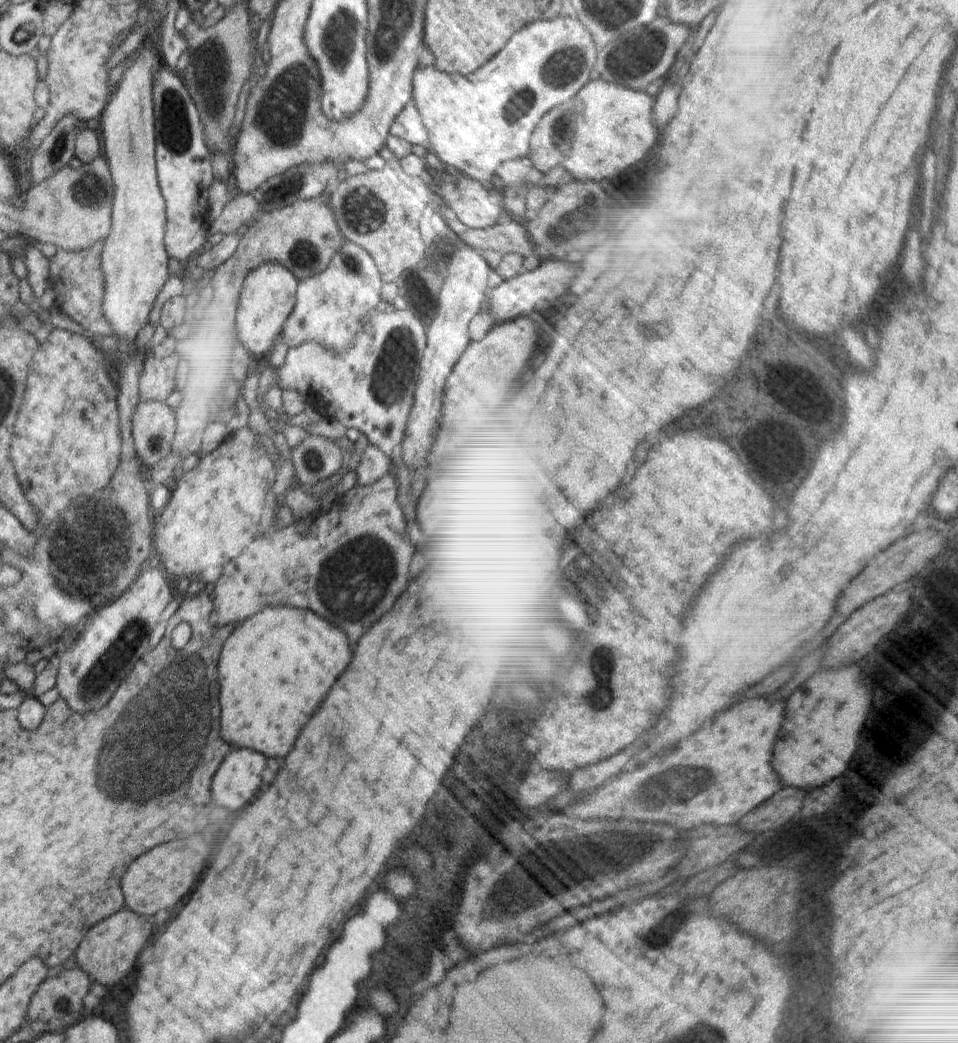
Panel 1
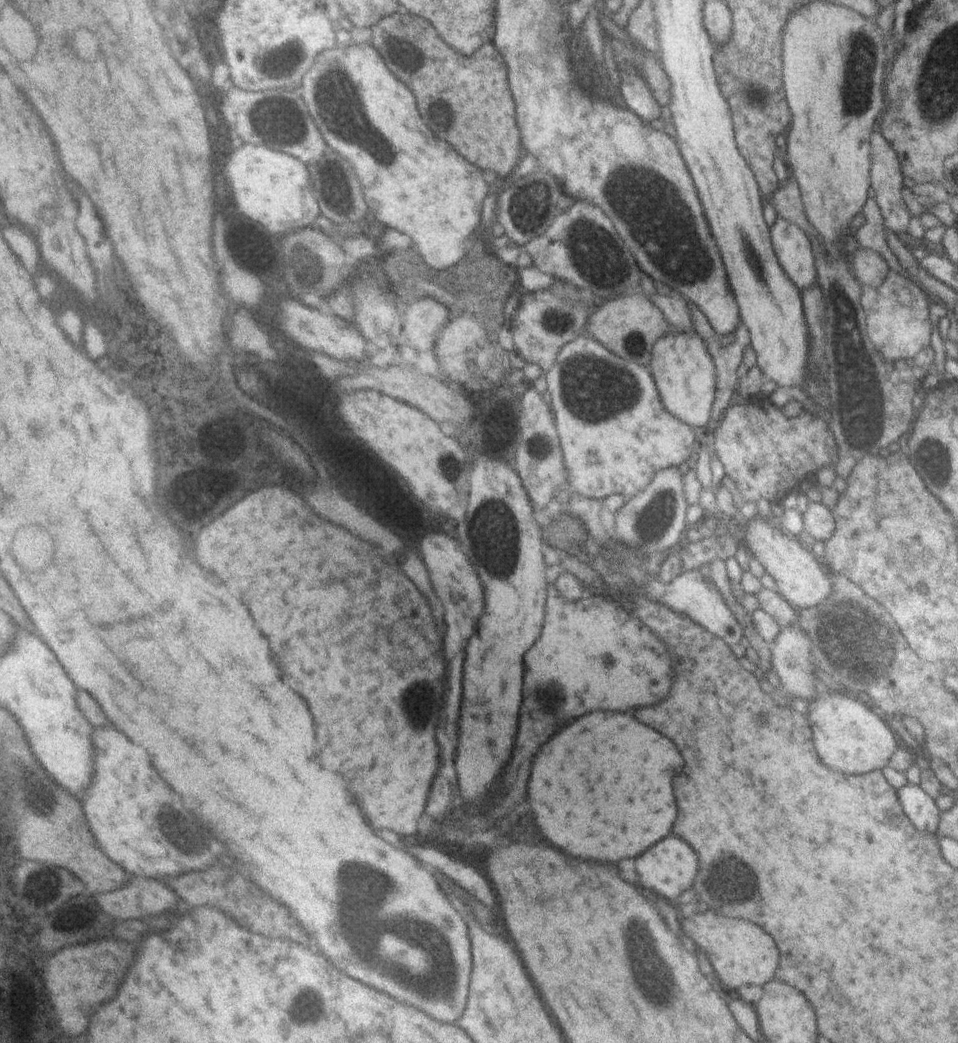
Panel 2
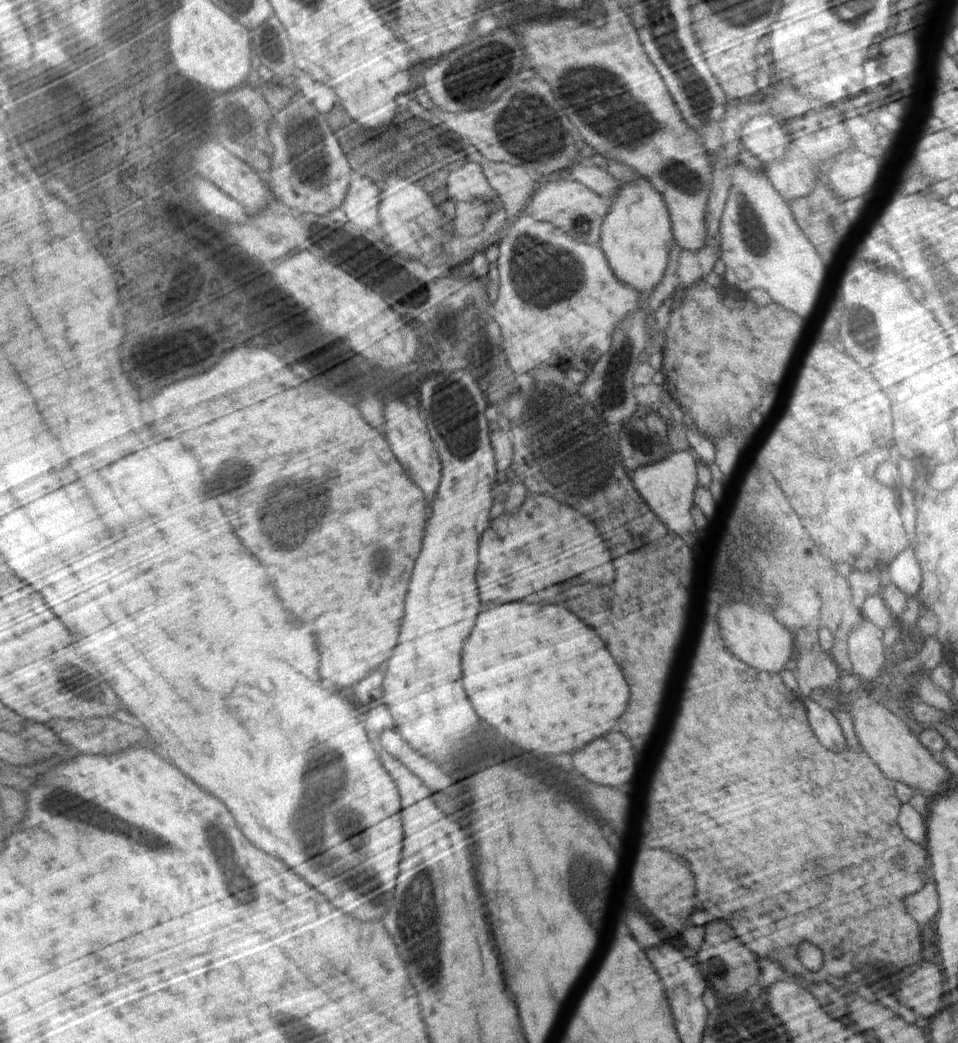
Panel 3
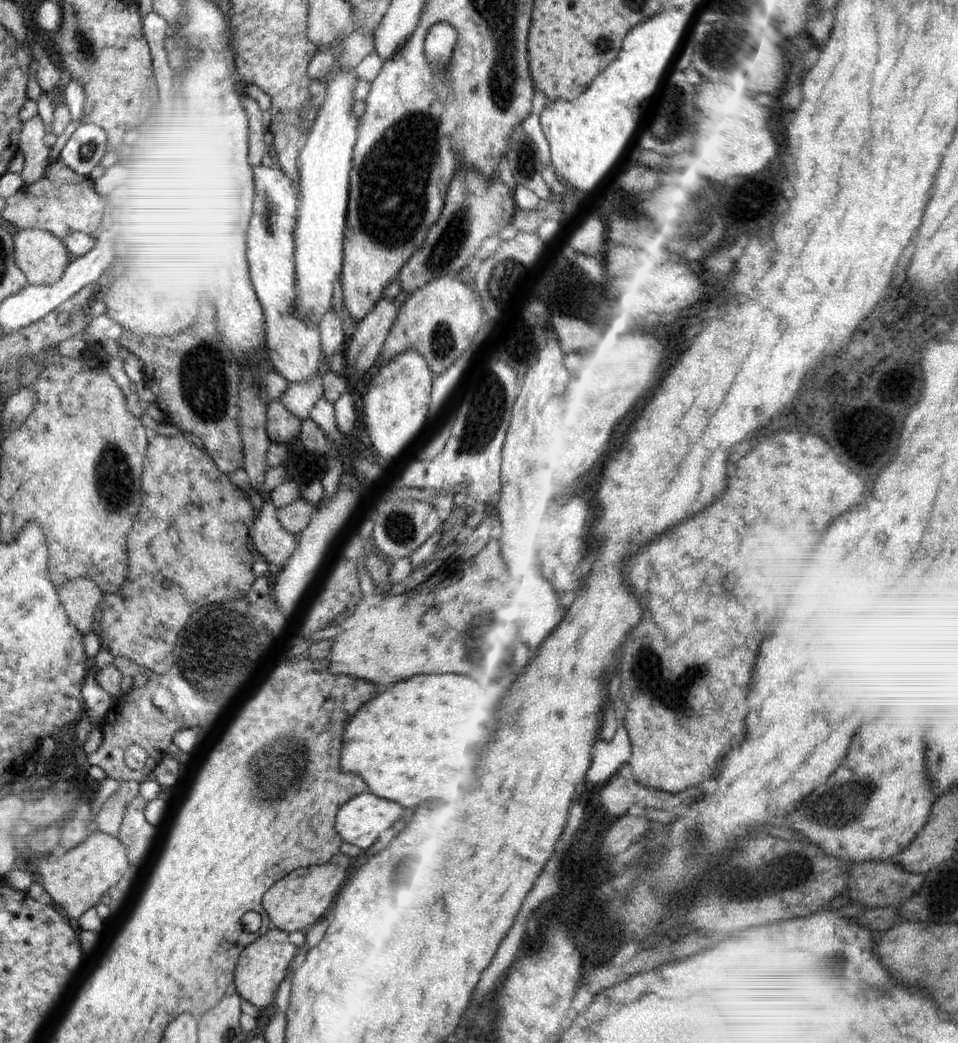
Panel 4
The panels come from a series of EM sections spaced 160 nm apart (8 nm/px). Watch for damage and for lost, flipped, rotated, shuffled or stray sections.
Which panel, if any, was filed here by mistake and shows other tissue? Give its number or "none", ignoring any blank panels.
none

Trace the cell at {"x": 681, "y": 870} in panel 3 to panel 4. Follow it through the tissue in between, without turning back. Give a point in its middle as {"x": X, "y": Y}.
{"x": 257, "y": 974}

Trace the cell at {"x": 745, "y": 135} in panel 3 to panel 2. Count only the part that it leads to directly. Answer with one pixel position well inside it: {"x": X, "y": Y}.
{"x": 795, "y": 252}

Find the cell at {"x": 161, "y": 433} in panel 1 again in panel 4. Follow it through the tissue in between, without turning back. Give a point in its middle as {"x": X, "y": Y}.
{"x": 274, "y": 544}

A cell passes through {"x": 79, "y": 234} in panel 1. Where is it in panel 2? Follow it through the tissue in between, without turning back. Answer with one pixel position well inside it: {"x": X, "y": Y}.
{"x": 898, "y": 313}

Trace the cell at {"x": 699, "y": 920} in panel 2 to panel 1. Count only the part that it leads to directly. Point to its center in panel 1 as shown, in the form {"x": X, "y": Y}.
{"x": 162, "y": 877}

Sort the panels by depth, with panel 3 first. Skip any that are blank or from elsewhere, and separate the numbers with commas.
3, 2, 4, 1

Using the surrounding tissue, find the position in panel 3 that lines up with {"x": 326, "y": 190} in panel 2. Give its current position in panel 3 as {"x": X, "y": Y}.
{"x": 274, "y": 53}

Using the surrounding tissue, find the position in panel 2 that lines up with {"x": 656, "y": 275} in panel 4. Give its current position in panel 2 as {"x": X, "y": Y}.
{"x": 358, "y": 340}

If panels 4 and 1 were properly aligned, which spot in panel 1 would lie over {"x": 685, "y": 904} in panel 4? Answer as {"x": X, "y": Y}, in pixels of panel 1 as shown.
{"x": 559, "y": 873}

